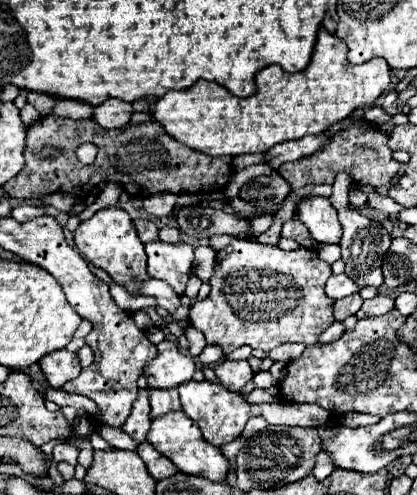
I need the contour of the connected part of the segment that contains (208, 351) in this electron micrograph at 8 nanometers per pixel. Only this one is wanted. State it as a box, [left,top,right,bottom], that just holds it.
[198,346,224,366]

